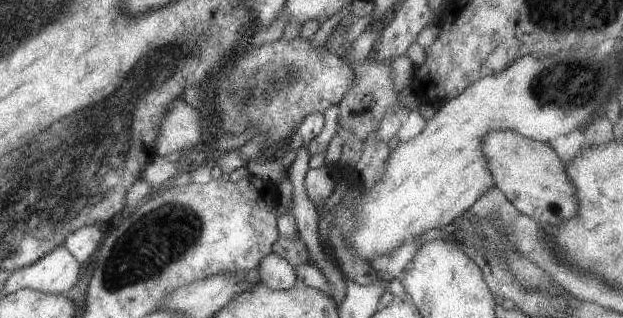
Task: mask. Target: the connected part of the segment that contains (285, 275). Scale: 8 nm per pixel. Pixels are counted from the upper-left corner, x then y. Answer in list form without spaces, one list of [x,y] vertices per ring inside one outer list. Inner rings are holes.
[[[272,252],[267,254],[259,264],[260,282],[274,290],[286,290],[294,287],[295,268],[281,256]]]

